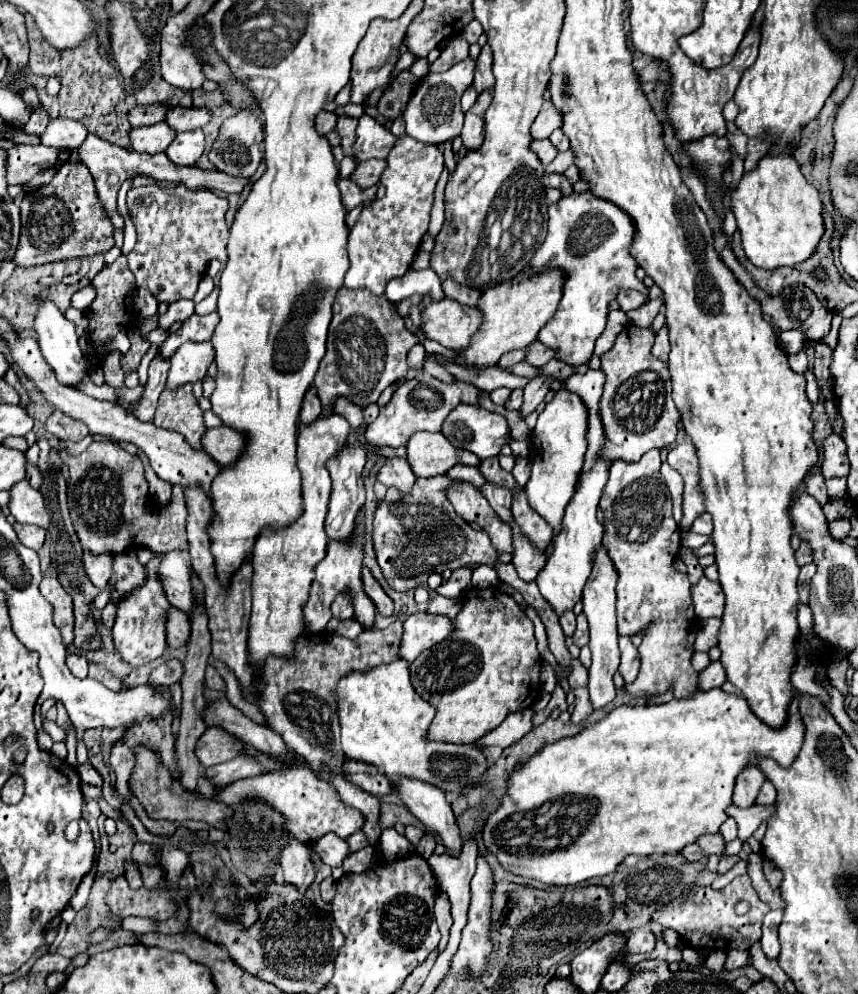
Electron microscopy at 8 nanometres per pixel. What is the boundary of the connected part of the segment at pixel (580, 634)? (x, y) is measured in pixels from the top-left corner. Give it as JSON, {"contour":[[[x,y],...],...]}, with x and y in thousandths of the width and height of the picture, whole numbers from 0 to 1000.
{"contour":[[[681,617],[674,619],[674,631],[671,631],[669,639],[667,639],[667,645],[669,645],[669,649],[674,649],[674,651],[678,651],[678,649],[685,647],[685,625],[681,623]]]}

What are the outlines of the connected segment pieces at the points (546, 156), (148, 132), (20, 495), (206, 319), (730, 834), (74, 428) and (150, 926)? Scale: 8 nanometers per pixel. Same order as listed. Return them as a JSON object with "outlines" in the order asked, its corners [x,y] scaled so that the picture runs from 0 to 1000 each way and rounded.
{"outlines":[[[[634,140],[634,142],[620,142],[620,152],[629,158],[629,162],[634,166],[639,166],[648,156],[650,156],[650,150],[641,144],[641,140]]],[[[186,122],[177,128],[161,128],[152,132],[152,142],[154,150],[163,154],[189,154],[196,150],[196,144],[205,138],[205,132],[196,128],[196,124]]],[[[33,484],[19,486],[12,492],[12,516],[19,520],[21,526],[35,526],[56,532],[58,530],[58,516],[54,512],[51,500],[47,494],[37,492]]],[[[254,313],[242,315],[242,317],[228,317],[228,315],[226,315],[219,323],[214,323],[214,325],[210,327],[207,333],[203,333],[203,335],[196,337],[193,345],[191,345],[189,351],[186,351],[186,357],[189,357],[191,361],[198,361],[198,357],[205,355],[205,351],[207,351],[212,345],[217,345],[217,343],[242,343],[242,341],[247,339],[254,323],[256,323]]],[[[851,822],[841,832],[839,832],[839,838],[841,838],[841,842],[851,848],[851,846],[855,846],[858,842],[860,842],[860,830],[858,830],[858,826]]],[[[63,413],[54,426],[51,426],[51,434],[61,436],[63,440],[68,440],[70,444],[96,444],[103,438],[103,430],[93,424],[82,422],[79,418],[75,418],[72,413]]],[[[149,923],[149,925],[142,925],[142,931],[140,931],[140,935],[146,937],[154,937],[154,939],[159,939],[159,941],[166,941],[166,939],[179,937],[179,929],[177,929],[177,925]]]]}

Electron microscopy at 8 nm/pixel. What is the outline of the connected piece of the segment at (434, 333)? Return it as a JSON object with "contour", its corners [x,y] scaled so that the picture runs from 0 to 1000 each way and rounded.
{"contour":[[[515,301],[510,305],[501,305],[492,313],[492,333],[499,341],[538,353],[557,333],[559,321],[559,311],[541,309],[527,301]]]}

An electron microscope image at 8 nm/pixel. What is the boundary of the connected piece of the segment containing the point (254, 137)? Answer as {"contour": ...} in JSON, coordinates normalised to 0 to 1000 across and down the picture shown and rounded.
{"contour":[[[301,108],[289,112],[277,112],[273,118],[266,118],[259,128],[256,136],[247,146],[247,152],[242,154],[245,162],[252,170],[273,176],[273,178],[294,178],[305,162],[305,140],[308,140],[308,128],[305,128],[305,114]]]}

